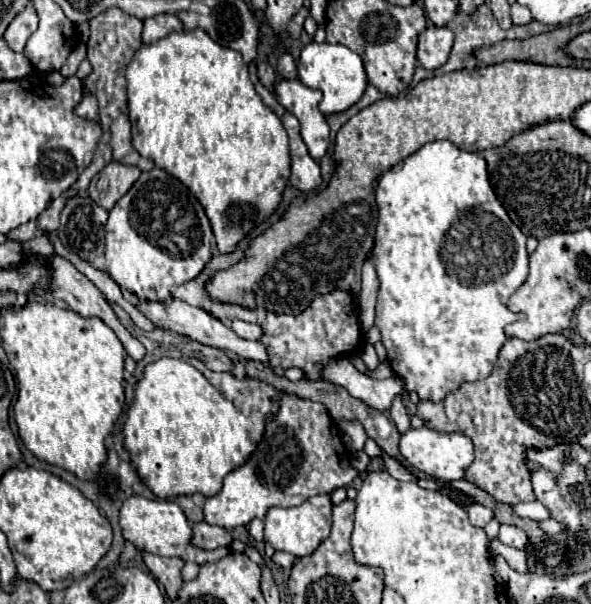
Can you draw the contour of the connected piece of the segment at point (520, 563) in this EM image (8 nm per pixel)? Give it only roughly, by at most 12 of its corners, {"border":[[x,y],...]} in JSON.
{"border":[[491,541],[491,551],[501,553],[511,569],[527,571],[525,551]]}

